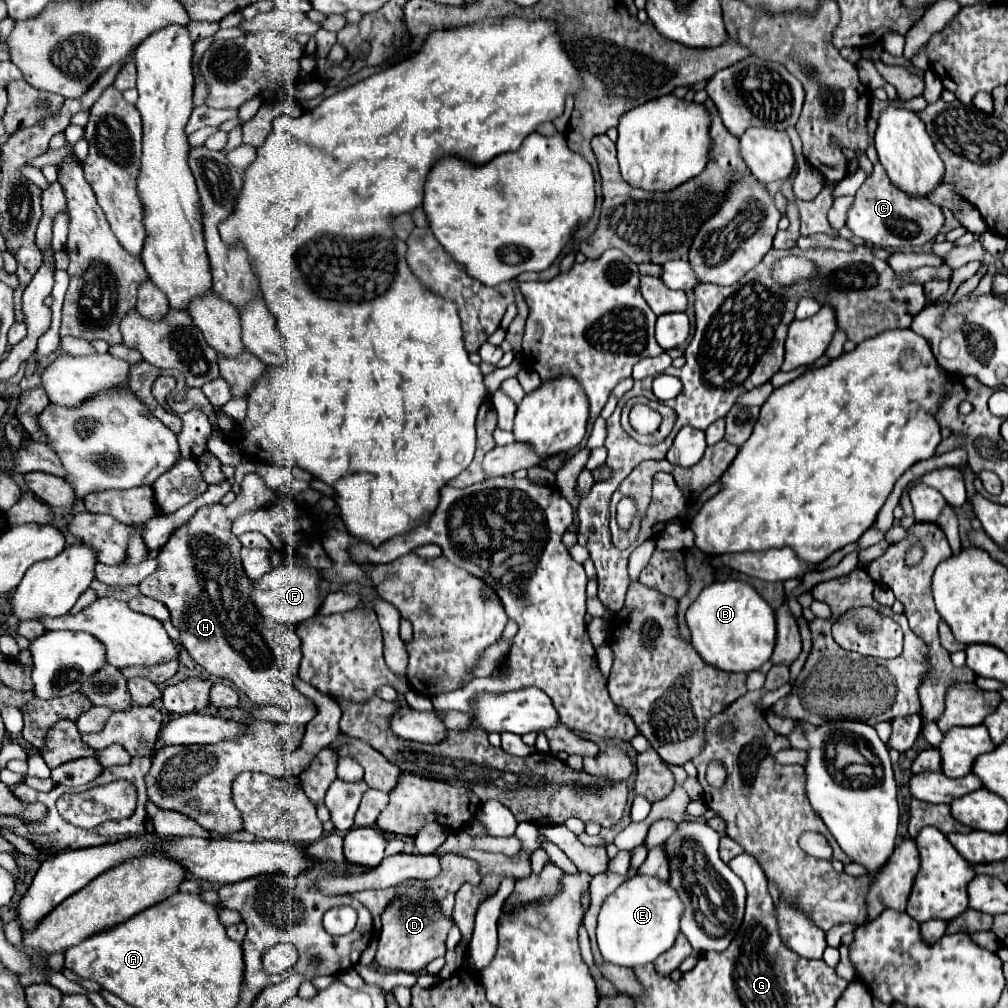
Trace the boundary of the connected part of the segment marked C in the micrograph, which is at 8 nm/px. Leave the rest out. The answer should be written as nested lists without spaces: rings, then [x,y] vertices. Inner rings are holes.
[[[882,164],[874,166],[874,172],[856,192],[856,200],[848,210],[848,228],[854,236],[862,238],[868,244],[880,248],[904,248],[904,246],[924,246],[940,232],[944,224],[944,214],[938,206],[934,206],[928,198],[914,200],[906,198],[894,186],[890,186],[890,178],[886,176]]]

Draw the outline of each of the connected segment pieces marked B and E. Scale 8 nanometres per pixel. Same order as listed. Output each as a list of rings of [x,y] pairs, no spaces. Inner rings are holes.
[[[726,580],[706,586],[686,612],[692,644],[708,664],[726,672],[752,672],[770,659],[776,643],[776,616],[746,582]]]
[[[636,874],[634,878],[618,886],[600,908],[596,940],[602,958],[628,968],[654,962],[660,954],[672,948],[680,932],[682,914],[684,904],[678,898],[678,892],[674,892],[674,888],[668,882],[656,876]]]

